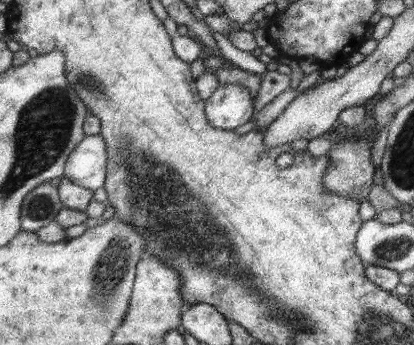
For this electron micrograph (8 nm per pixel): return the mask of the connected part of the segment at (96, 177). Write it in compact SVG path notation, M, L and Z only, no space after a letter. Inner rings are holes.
M99 134L85 137L67 161L64 177L89 190L103 188L107 176L108 146Z

